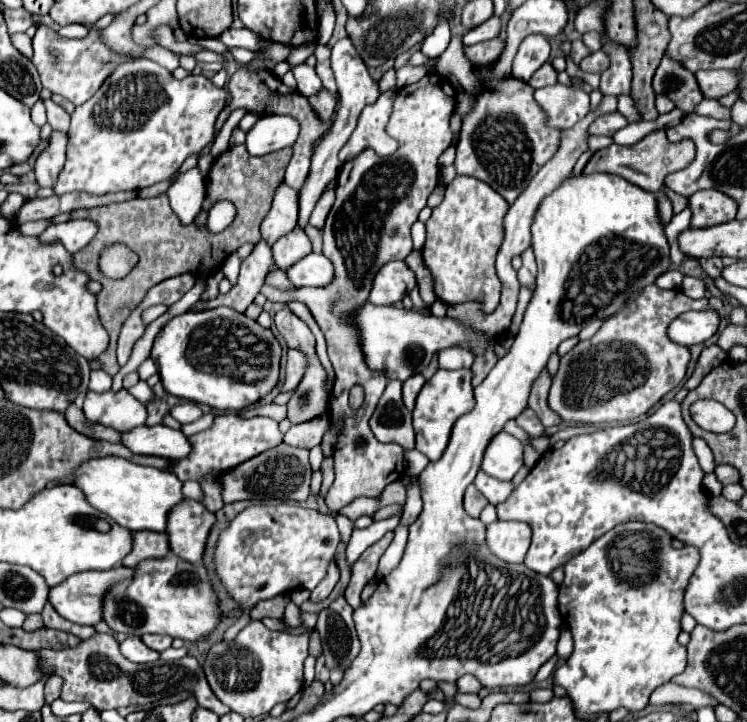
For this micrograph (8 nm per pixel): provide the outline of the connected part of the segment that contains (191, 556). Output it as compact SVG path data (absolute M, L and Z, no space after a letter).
M188 498L178 502L170 510L166 522L170 550L186 562L200 564L206 536L214 522L216 516L212 512L206 512L206 508L200 502Z

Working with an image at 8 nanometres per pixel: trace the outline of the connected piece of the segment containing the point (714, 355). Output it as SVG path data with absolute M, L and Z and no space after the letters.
M716 344L704 348L702 354L700 354L700 360L698 360L698 364L696 364L696 370L694 370L692 378L686 382L686 388L688 388L688 390L694 390L694 388L700 384L700 380L702 380L712 368L716 368L718 364L722 364L726 358L728 358L728 356L724 354L724 350L718 348Z

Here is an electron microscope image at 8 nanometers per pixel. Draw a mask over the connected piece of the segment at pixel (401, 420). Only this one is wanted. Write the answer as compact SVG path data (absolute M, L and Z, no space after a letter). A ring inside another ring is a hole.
M398 380L388 382L370 420L370 428L380 442L392 442L400 444L404 450L414 450L412 414L402 404L402 384L398 384Z

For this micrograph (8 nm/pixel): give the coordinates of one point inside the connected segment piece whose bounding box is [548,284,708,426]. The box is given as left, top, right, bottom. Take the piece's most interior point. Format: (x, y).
(630, 363)

